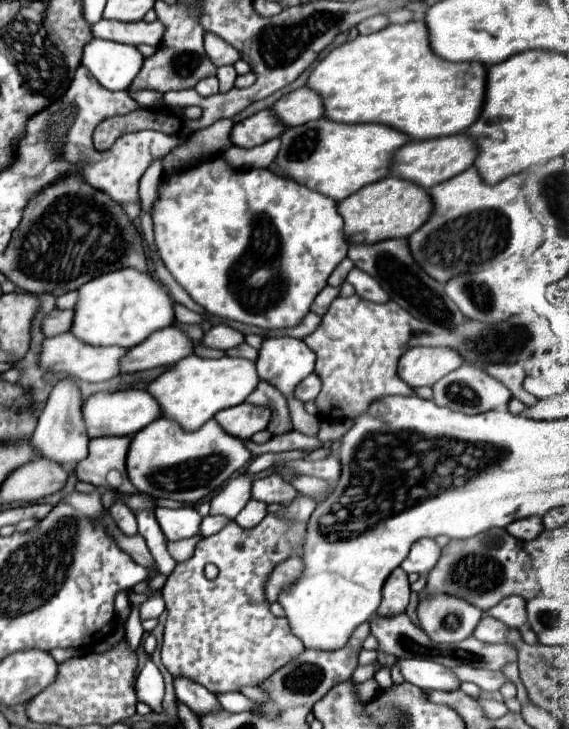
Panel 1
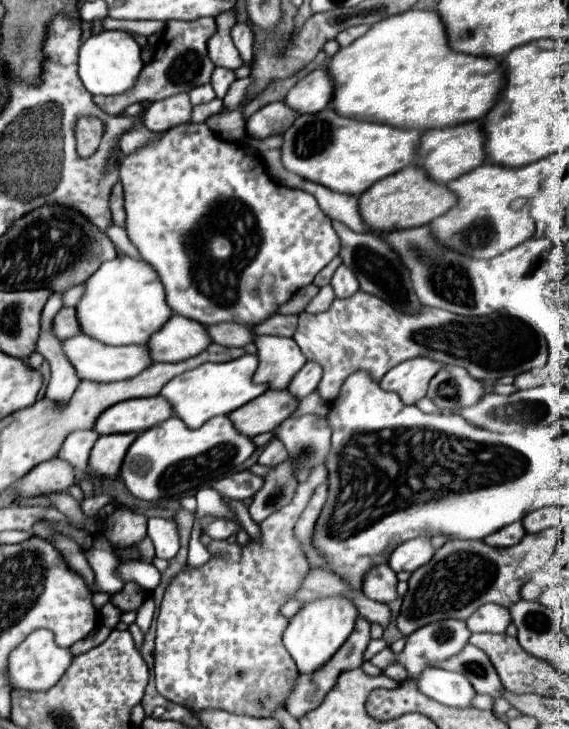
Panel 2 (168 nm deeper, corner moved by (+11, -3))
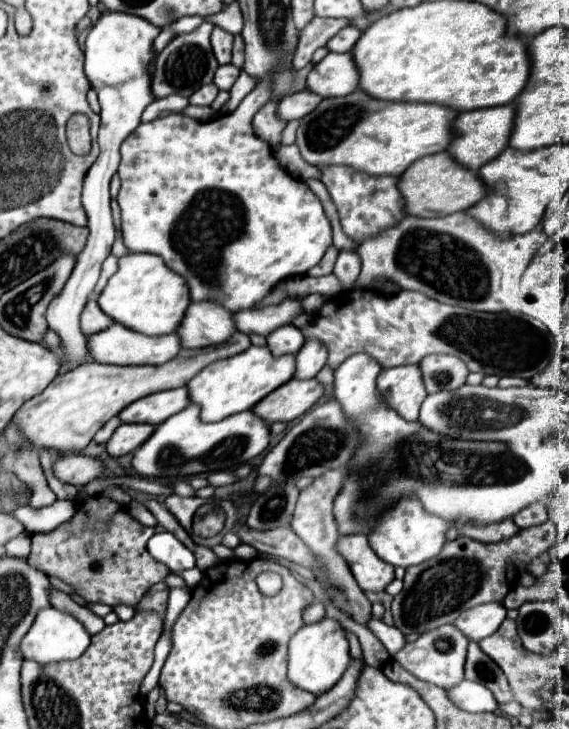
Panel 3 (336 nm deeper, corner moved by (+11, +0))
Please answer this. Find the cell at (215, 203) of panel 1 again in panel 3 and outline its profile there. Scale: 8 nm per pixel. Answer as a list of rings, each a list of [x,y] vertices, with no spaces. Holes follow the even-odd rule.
[[[273,71],[267,73],[265,79],[241,101],[241,105],[225,117],[219,117],[219,119],[213,119],[213,121],[197,121],[197,119],[191,119],[187,115],[159,117],[151,123],[141,123],[121,145],[121,165],[119,165],[121,189],[119,189],[119,195],[117,195],[117,203],[121,207],[121,217],[123,217],[123,227],[121,227],[123,241],[129,247],[129,251],[153,253],[153,255],[163,257],[165,265],[187,281],[189,295],[191,295],[193,303],[213,301],[213,303],[225,307],[231,313],[237,313],[237,311],[243,311],[243,309],[253,309],[261,299],[265,299],[271,293],[273,285],[277,285],[279,281],[283,281],[287,277],[293,277],[293,275],[305,275],[311,267],[315,267],[321,261],[325,251],[333,245],[331,225],[329,225],[329,219],[323,213],[321,201],[315,197],[315,193],[303,181],[293,181],[293,177],[289,177],[281,169],[281,165],[277,165],[277,159],[271,155],[271,147],[265,141],[257,139],[257,135],[253,133],[251,119],[269,101],[273,79],[275,79],[275,73]]]

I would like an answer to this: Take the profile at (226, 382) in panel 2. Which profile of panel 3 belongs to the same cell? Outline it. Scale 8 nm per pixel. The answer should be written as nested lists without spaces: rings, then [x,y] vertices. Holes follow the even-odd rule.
[[[251,345],[247,351],[235,357],[209,363],[185,387],[189,391],[189,401],[201,409],[201,415],[199,415],[201,421],[211,423],[211,421],[221,421],[229,415],[251,409],[257,401],[261,401],[273,389],[287,383],[293,377],[293,371],[295,371],[293,355],[283,355],[275,359],[267,347]]]

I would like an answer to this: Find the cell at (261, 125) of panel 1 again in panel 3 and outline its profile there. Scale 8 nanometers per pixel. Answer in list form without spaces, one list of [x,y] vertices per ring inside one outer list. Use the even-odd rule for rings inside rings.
[[[299,91],[293,95],[287,95],[285,101],[281,99],[281,103],[277,105],[277,117],[285,123],[293,121],[293,119],[301,119],[307,113],[311,113],[317,105],[321,103],[319,97],[313,97],[313,93],[309,91]]]

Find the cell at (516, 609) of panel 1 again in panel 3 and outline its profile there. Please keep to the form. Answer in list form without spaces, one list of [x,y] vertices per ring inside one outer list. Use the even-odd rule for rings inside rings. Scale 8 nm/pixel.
[[[483,603],[483,605],[477,605],[461,613],[455,625],[467,637],[471,637],[471,641],[481,641],[499,629],[499,625],[505,621],[505,615],[507,615],[507,609],[503,605]]]

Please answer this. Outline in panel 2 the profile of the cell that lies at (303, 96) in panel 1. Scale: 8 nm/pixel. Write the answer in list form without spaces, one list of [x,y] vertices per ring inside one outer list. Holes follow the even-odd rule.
[[[317,68],[309,72],[301,82],[297,82],[297,86],[287,94],[285,102],[299,114],[315,114],[331,104],[333,94],[335,80],[325,68]]]

